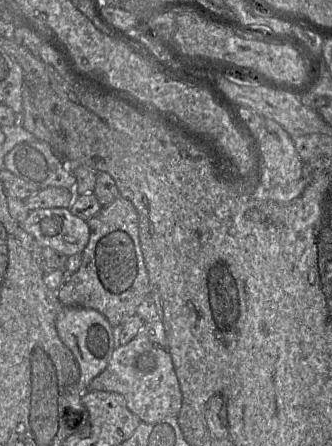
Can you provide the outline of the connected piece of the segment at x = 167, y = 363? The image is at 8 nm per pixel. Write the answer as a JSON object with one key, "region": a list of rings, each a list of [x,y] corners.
{"region":[[[158,318],[146,321],[129,343],[115,347],[105,370],[90,382],[87,390],[121,394],[129,410],[145,423],[177,416],[182,406],[182,393],[162,322]]]}

